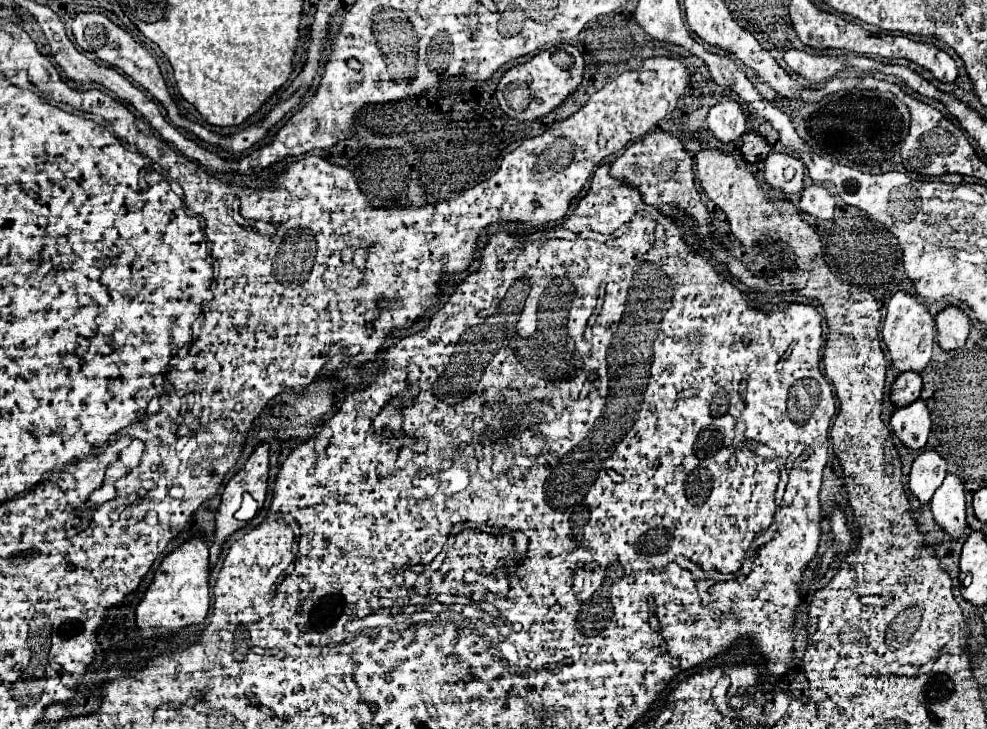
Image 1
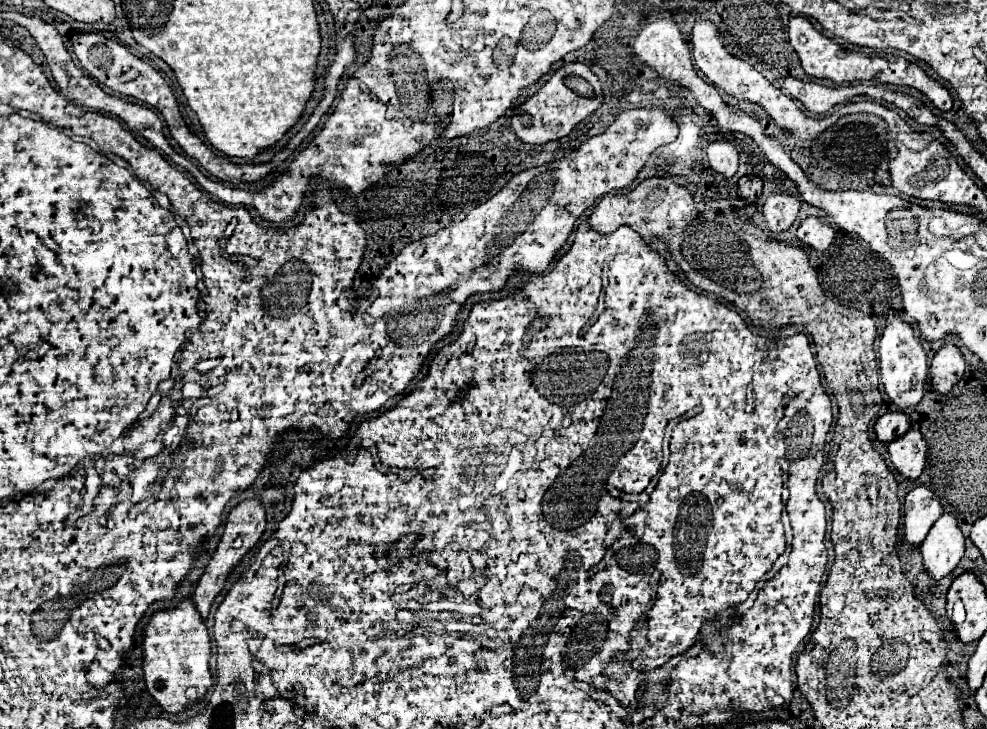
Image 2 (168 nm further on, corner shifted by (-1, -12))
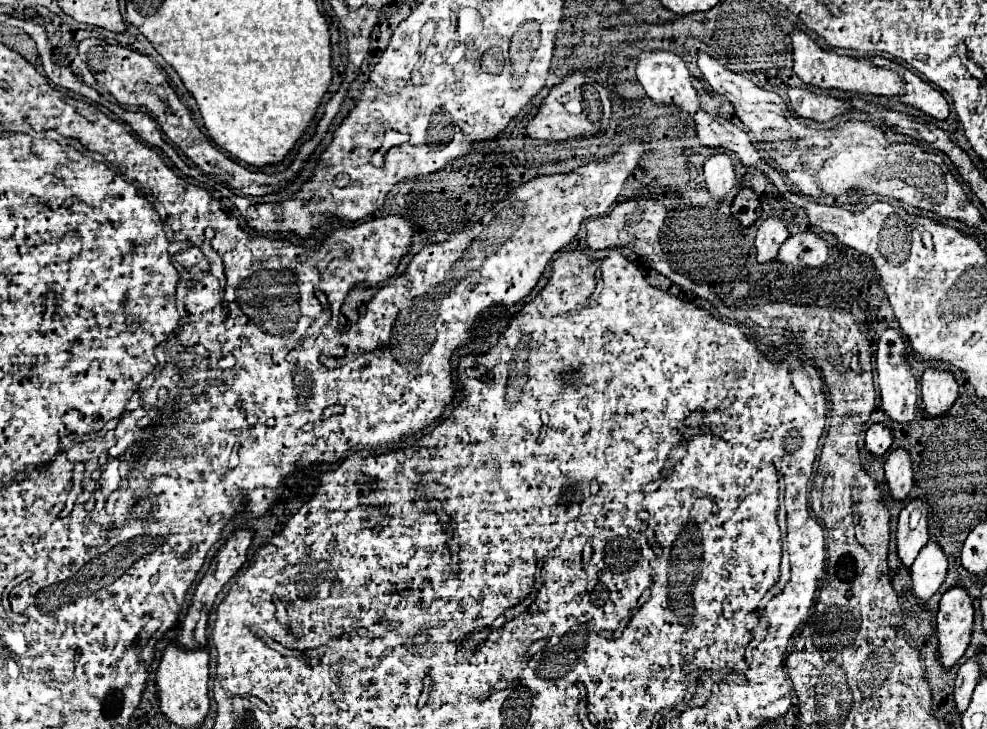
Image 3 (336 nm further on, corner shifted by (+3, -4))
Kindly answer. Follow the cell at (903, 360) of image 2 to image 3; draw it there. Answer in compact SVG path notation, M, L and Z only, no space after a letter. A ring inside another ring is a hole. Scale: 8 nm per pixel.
M888 328L878 342L876 352L876 368L878 368L878 386L880 386L880 408L890 416L890 420L900 424L910 424L916 416L918 408L918 396L916 396L916 380L906 364L906 342L898 334L898 330Z

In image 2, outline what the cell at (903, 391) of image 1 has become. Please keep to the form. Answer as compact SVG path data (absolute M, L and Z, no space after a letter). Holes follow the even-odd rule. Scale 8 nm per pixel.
M888 410L884 416L878 418L874 430L876 430L876 438L882 442L890 442L896 436L904 434L910 428L912 420L908 414L900 412L900 410Z

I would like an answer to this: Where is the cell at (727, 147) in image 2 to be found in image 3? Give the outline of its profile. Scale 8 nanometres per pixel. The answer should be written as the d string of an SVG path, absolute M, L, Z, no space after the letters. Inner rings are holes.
M714 154L704 164L706 188L714 202L722 202L734 188L734 168L726 154Z

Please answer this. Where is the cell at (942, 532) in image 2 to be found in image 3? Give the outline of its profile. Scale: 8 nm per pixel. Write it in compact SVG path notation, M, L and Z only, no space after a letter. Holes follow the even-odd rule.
M928 542L910 568L912 594L918 598L918 606L926 606L938 592L946 578L948 558L936 542Z

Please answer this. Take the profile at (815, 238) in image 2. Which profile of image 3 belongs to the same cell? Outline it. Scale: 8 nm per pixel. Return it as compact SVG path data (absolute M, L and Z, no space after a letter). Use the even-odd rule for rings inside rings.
M800 232L790 236L782 248L778 260L786 266L806 266L806 268L820 268L828 258L826 242L816 236L814 232Z

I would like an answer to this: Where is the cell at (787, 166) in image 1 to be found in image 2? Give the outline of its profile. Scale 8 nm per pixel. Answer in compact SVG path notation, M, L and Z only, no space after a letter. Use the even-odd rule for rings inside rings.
M776 188L766 200L764 200L764 206L762 206L762 214L764 214L764 220L768 224L768 228L772 232L782 232L782 230L788 230L796 216L798 216L798 210L800 210L800 200L798 200L798 194L790 194L790 192L784 192L780 188Z

